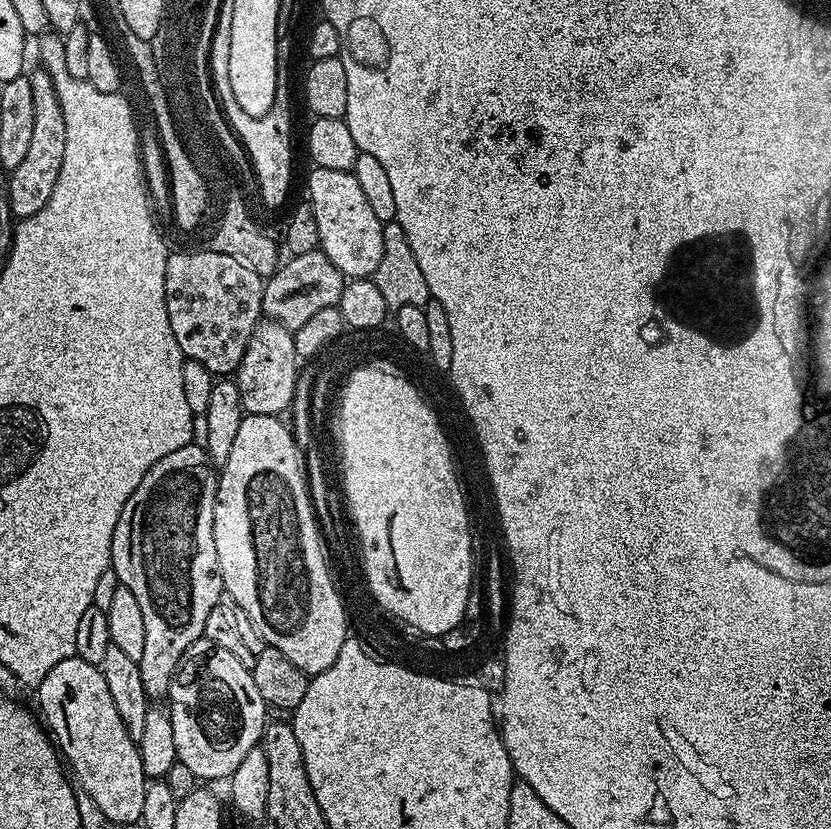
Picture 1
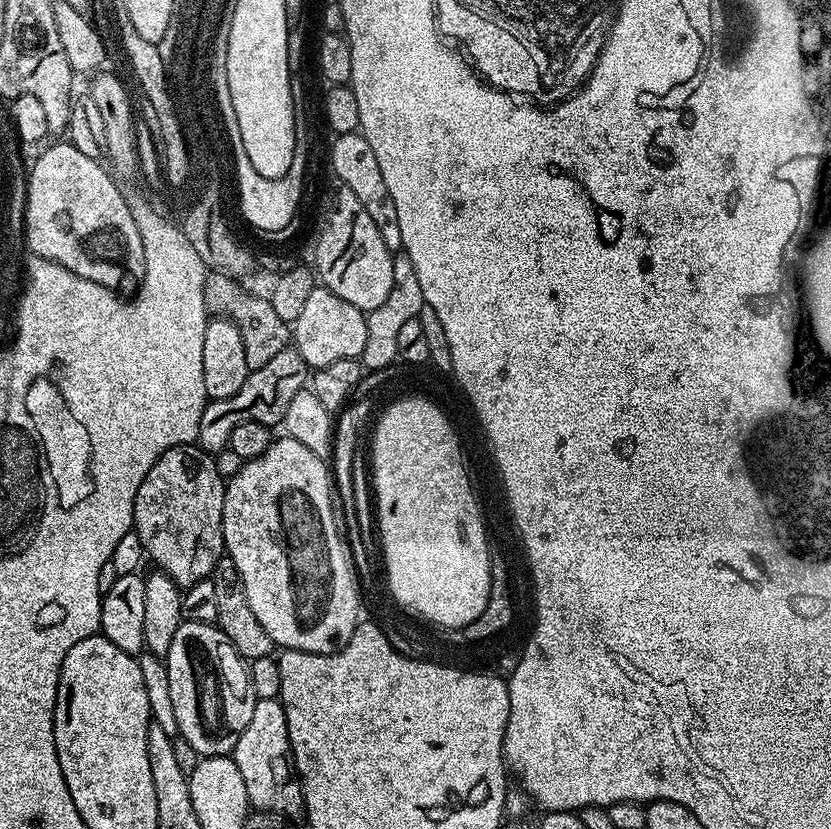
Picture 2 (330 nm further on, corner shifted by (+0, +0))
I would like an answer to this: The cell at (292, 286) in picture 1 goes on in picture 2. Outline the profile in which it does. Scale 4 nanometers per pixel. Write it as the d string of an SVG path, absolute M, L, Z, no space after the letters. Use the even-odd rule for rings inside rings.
M295 347L284 348L282 354L266 362L266 366L251 369L238 394L225 400L209 400L202 414L202 426L198 426L199 447L209 454L217 454L227 449L234 428L242 422L279 425L286 414L286 406L290 406L294 394L306 387L309 380L310 369L302 354L298 354Z

